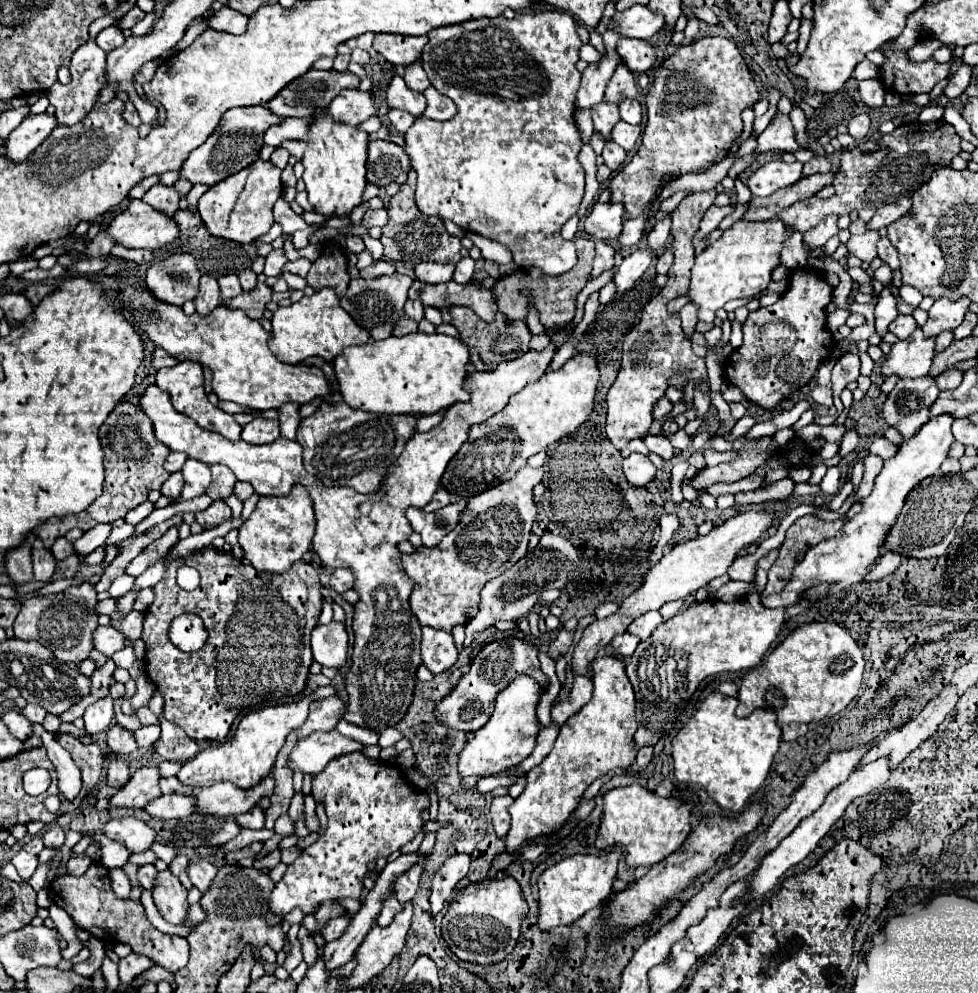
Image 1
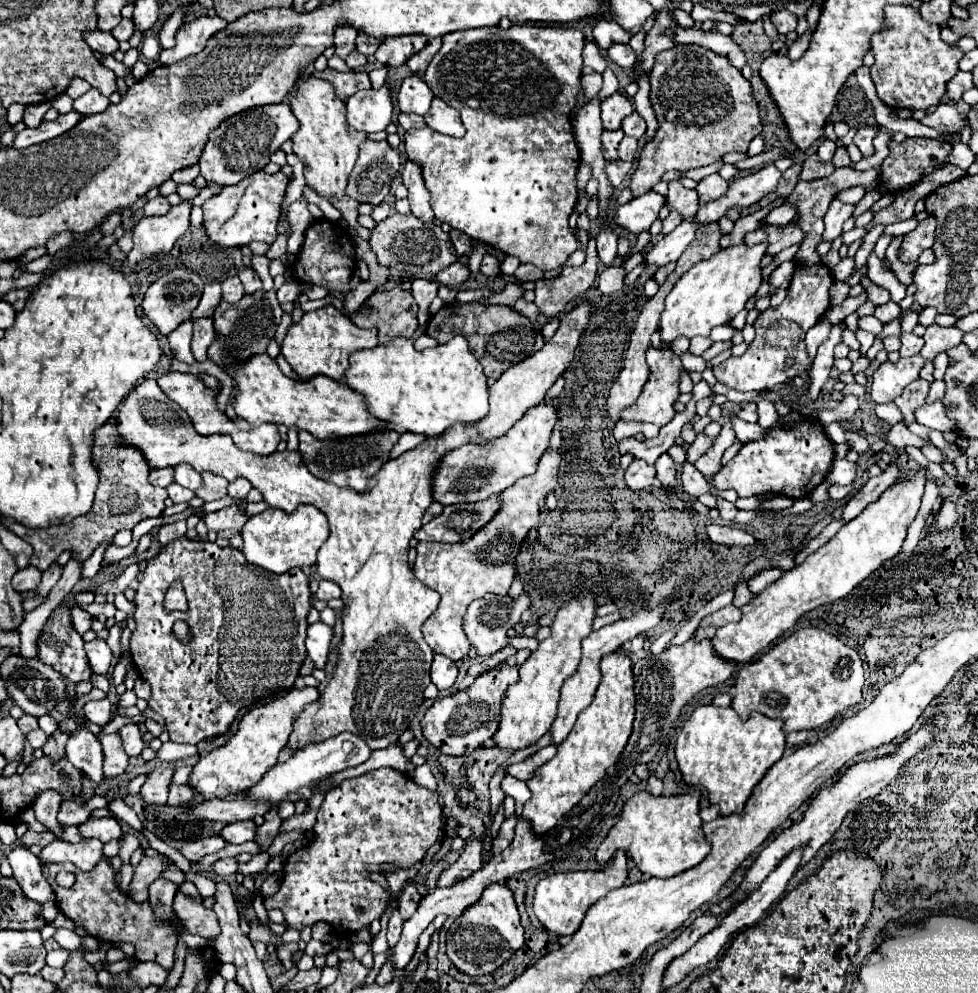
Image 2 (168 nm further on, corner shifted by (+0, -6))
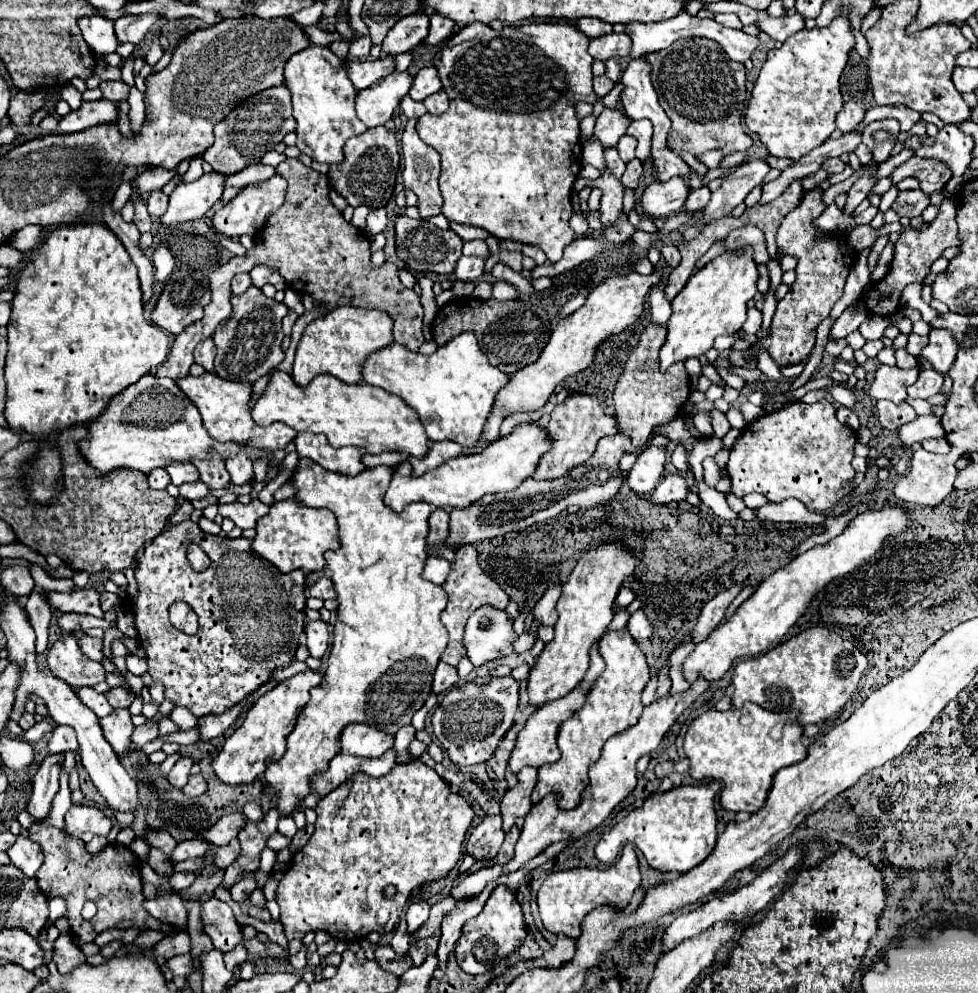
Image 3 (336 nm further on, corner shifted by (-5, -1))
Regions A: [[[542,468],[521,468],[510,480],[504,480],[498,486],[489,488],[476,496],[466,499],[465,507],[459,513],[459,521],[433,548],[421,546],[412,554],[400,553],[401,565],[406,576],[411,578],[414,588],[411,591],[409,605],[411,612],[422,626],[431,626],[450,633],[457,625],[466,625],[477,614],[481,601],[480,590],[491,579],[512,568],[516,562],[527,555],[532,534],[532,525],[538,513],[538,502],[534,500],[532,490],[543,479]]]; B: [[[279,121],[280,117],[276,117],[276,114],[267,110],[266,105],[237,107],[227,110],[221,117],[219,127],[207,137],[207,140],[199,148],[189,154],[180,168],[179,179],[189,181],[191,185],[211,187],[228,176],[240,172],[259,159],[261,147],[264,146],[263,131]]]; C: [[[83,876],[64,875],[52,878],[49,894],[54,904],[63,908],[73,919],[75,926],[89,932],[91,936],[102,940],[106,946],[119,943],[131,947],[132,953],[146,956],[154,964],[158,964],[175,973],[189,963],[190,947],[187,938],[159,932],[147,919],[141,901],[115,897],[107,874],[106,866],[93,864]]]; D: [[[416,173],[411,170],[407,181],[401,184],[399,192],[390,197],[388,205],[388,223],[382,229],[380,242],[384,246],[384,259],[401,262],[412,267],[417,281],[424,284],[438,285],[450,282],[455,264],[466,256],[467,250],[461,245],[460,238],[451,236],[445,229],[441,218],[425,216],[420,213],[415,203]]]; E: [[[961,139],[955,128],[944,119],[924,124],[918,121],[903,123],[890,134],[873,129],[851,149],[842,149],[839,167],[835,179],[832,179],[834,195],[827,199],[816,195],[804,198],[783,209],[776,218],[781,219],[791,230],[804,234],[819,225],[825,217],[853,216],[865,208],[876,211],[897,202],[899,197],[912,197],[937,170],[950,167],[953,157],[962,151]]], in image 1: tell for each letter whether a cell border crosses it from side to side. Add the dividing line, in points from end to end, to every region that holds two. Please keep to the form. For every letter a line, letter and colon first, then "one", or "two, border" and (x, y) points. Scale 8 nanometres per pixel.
A: one
B: one
C: one
D: two, border (454, 265), (439, 262), (419, 262), (412, 267)
E: one

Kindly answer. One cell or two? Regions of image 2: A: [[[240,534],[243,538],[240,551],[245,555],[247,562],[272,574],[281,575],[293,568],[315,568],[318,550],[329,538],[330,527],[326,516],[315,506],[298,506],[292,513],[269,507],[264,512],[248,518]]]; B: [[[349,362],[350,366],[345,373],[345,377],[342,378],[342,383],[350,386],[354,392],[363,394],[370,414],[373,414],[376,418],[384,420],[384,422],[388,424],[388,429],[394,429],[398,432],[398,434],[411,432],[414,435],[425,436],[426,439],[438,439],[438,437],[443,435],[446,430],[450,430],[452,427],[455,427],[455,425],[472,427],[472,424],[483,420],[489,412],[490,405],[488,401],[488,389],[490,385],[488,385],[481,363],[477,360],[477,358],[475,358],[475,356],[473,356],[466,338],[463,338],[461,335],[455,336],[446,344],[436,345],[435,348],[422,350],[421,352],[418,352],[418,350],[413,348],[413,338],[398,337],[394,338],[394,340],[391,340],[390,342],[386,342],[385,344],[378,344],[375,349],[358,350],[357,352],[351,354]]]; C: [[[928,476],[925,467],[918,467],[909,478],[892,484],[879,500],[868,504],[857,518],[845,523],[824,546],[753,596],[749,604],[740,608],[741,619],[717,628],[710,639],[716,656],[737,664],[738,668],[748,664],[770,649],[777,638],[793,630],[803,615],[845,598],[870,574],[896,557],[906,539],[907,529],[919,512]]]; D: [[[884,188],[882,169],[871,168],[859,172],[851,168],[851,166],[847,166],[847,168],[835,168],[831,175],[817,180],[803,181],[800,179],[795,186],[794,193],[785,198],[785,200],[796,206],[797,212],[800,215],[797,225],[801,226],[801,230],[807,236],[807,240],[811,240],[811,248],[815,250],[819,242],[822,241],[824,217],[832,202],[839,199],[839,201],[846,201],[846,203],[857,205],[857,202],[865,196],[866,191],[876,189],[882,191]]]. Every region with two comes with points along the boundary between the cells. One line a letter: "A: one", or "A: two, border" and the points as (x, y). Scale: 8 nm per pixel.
A: one
B: one
C: one
D: two, border (866, 190), (861, 185), (854, 185), (846, 190), (842, 190), (836, 198)

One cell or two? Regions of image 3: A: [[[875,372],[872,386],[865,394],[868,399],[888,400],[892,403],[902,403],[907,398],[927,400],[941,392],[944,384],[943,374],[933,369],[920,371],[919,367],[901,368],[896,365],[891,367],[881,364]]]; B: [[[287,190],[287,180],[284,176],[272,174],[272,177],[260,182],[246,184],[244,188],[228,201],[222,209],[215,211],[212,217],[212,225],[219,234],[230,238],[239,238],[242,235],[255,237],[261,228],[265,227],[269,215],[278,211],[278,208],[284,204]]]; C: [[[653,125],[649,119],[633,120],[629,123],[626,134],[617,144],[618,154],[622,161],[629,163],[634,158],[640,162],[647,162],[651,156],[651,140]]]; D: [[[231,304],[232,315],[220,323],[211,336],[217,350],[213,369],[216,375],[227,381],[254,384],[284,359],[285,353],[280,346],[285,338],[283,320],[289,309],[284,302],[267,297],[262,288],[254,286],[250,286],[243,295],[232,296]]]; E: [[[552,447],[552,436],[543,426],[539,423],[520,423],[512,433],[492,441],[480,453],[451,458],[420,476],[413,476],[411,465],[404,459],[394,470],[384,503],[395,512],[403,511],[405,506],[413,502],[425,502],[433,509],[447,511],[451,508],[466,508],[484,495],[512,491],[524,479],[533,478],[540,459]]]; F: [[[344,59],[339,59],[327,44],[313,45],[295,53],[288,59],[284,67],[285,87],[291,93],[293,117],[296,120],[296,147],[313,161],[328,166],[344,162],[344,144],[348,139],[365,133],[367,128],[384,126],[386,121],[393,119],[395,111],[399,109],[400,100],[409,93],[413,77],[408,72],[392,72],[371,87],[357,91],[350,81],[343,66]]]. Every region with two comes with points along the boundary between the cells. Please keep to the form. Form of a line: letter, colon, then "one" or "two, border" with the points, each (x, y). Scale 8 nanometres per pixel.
A: two, border (920, 371), (914, 382), (906, 388), (907, 397)
B: one
C: two, border (626, 134), (631, 135), (636, 140), (634, 152), (636, 157)
D: one
E: one
F: two, border (357, 92), (354, 97), (354, 109), (356, 115), (366, 128)

